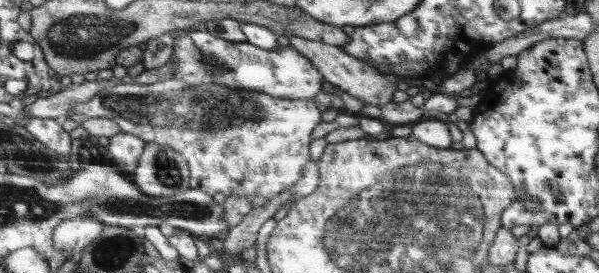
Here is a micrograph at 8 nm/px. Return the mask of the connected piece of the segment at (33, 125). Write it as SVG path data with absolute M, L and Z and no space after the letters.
M28 118L25 128L31 131L40 142L44 142L50 149L54 149L55 153L70 157L73 151L77 150L72 148L74 139L62 124L60 119L32 118L30 120Z

